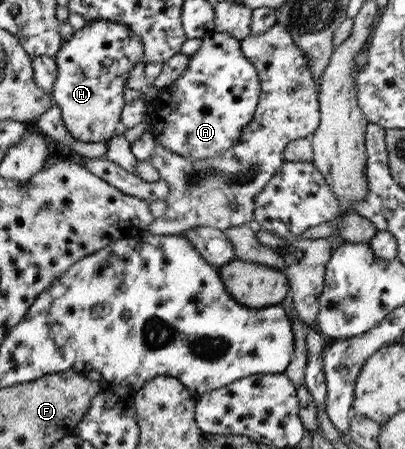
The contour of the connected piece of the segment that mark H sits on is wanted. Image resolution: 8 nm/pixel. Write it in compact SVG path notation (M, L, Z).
M103 19L87 21L84 28L76 30L68 40L63 40L56 57L57 77L51 95L61 109L61 120L65 128L81 142L103 142L111 139L117 129L121 128L121 113L126 105L123 99L125 82L135 64L143 61L144 44L141 38L120 22Z

